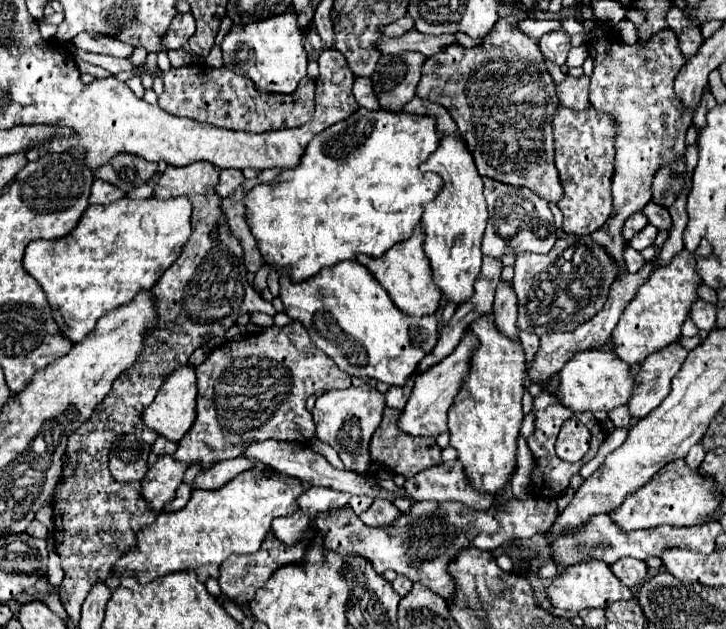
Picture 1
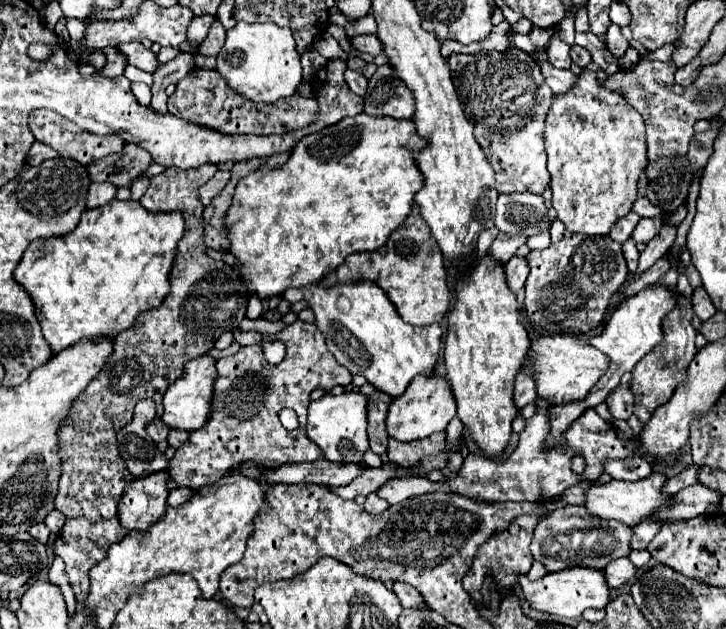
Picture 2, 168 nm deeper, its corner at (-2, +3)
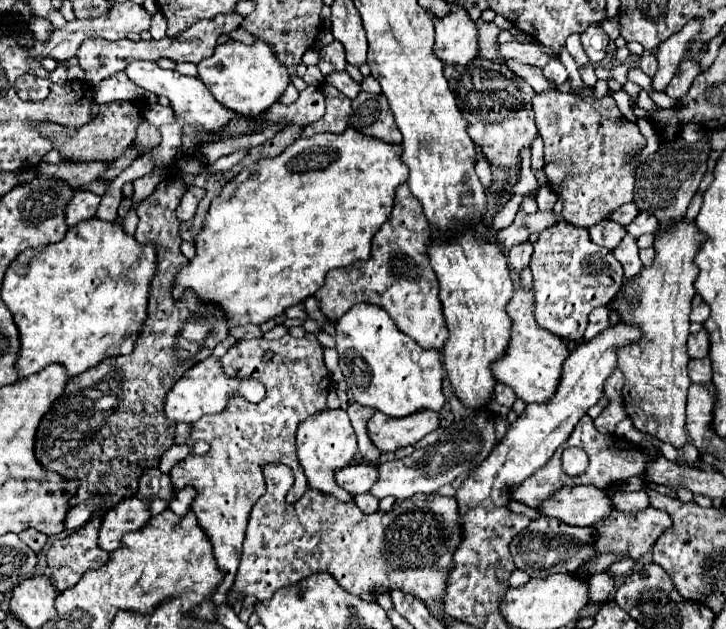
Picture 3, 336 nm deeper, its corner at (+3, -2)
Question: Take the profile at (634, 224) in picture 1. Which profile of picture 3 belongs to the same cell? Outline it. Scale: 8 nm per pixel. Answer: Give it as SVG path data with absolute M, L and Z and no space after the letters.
M610 219L598 223L598 227L590 227L590 239L594 239L594 243L608 249L616 249L624 235L626 235L626 227Z

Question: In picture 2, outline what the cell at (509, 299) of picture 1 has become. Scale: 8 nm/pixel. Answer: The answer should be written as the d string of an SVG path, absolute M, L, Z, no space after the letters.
M513 256L507 264L505 264L505 272L507 272L507 284L513 292L519 292L525 286L527 274L529 274L529 266L527 260L521 256Z

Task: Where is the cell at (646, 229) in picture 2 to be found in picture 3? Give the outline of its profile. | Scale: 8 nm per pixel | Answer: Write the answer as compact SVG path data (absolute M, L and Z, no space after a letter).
M640 211L640 215L638 215L638 219L634 219L634 223L630 223L628 227L626 227L626 231L632 235L632 237L640 237L640 235L644 235L644 233L656 233L656 229L658 229L658 221L654 219L654 215L650 215L650 213L646 213L646 211Z

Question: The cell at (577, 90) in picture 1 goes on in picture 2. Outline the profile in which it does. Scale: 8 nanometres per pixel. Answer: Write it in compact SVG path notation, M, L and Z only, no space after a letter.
M539 60L539 66L541 66L543 78L545 78L547 86L553 90L553 94L567 92L577 80L577 76L571 70L559 70L559 68L551 66L549 62L543 62L543 60Z

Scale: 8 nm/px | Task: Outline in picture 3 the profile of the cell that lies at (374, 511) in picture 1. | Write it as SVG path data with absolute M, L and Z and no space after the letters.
M364 493L364 495L356 495L354 497L354 503L364 511L364 513L372 513L374 509L378 509L378 499L370 493Z

